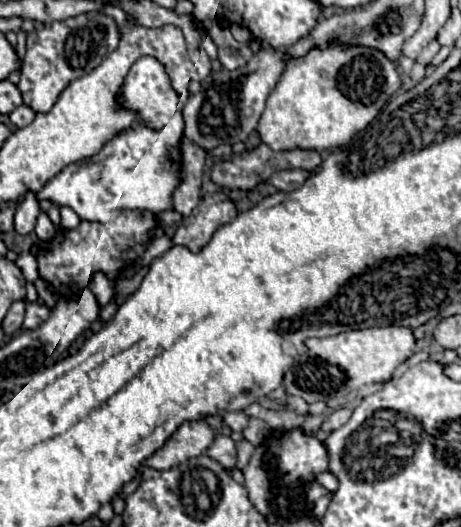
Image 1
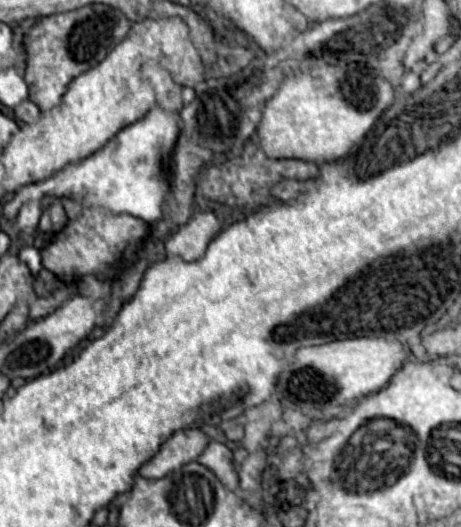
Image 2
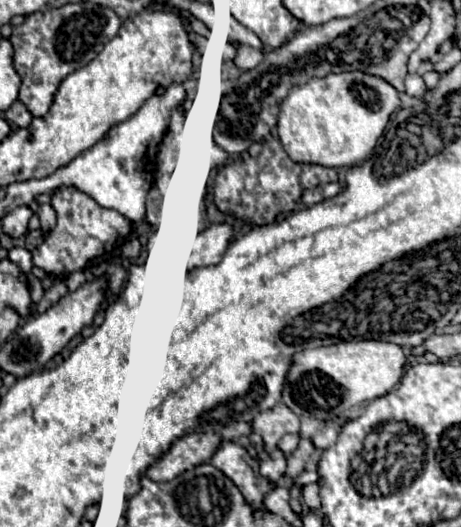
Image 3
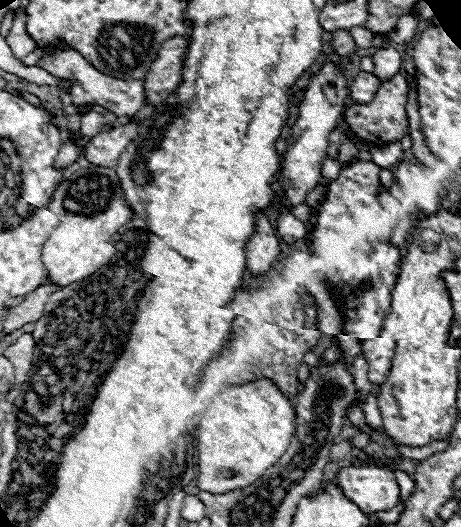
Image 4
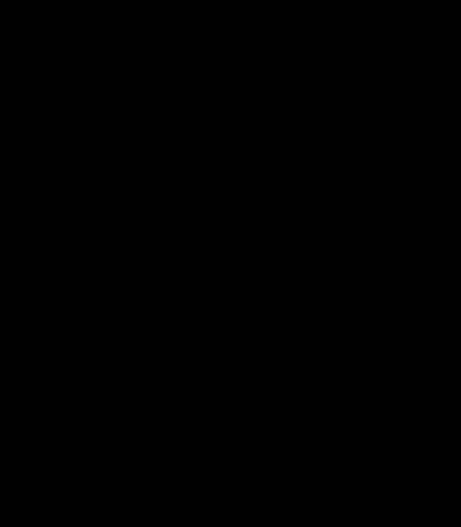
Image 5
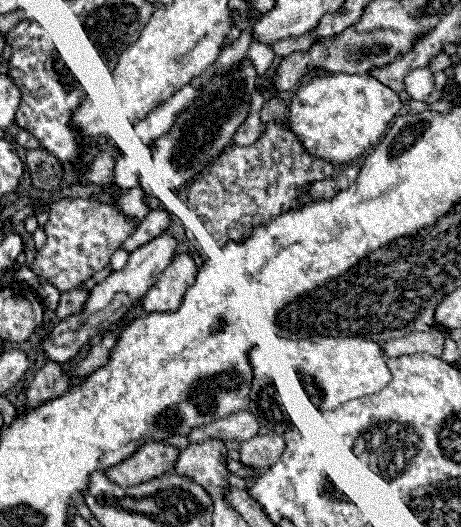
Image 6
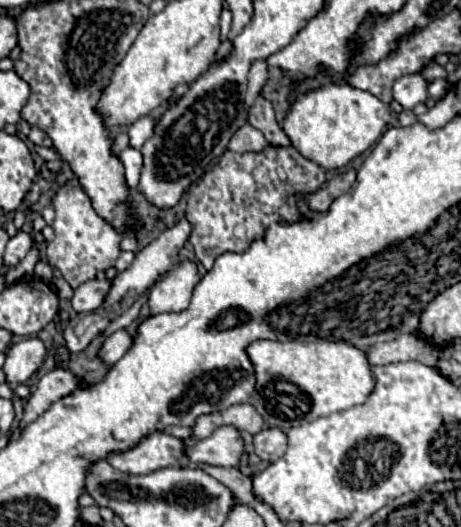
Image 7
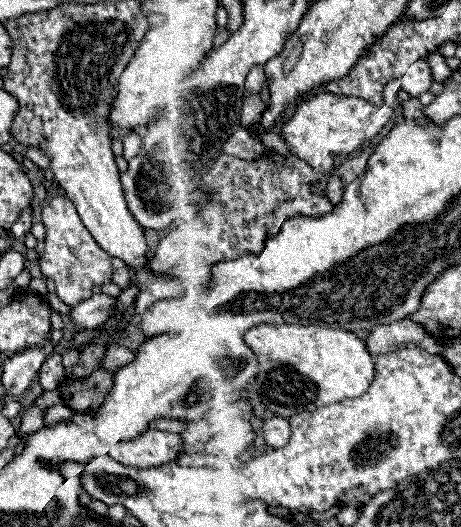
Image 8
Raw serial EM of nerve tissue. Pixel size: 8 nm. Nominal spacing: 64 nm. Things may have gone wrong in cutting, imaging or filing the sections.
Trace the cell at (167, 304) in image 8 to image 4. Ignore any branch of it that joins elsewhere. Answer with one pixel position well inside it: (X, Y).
(262, 249)

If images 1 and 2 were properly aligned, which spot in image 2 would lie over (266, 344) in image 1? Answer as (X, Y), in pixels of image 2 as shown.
(261, 352)

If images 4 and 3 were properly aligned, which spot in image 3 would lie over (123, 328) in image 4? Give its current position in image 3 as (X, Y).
(367, 279)

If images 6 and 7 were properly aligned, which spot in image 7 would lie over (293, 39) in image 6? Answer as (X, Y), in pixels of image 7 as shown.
(280, 48)

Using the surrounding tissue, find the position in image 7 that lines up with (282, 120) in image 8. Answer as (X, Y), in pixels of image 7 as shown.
(290, 116)

